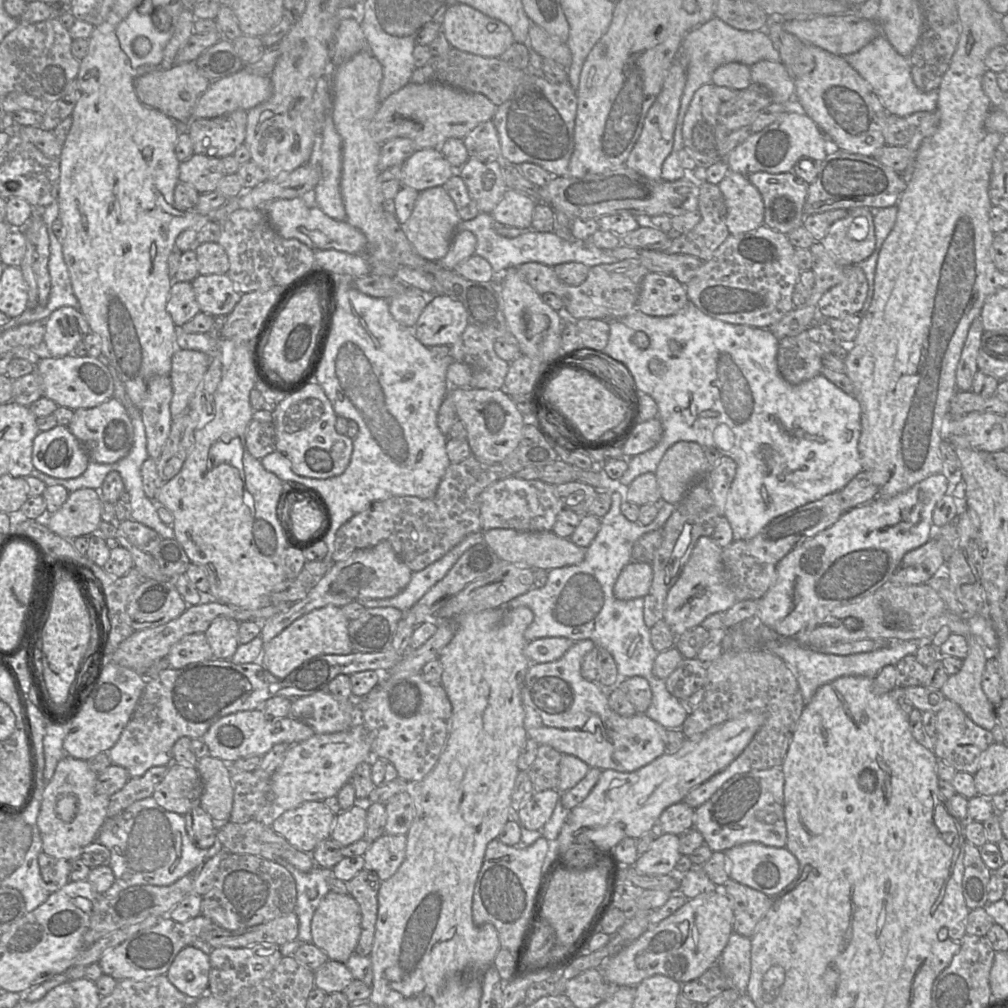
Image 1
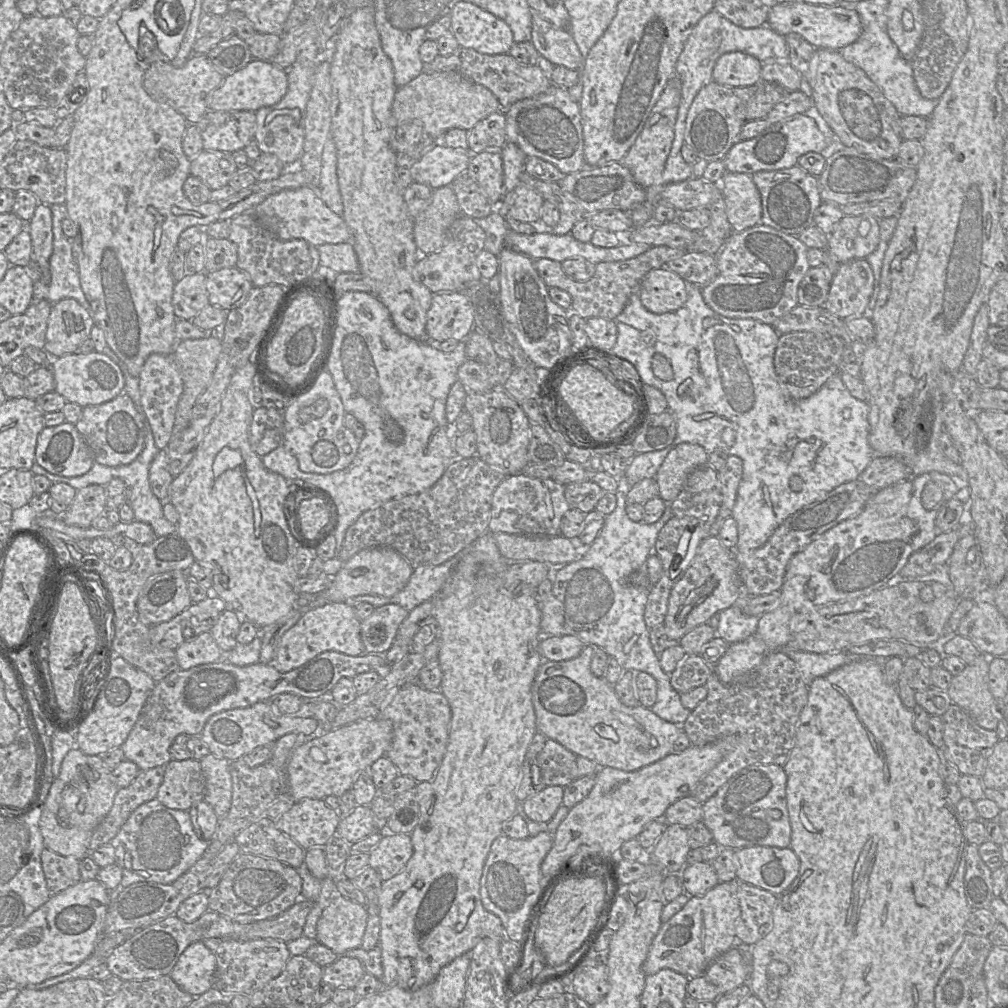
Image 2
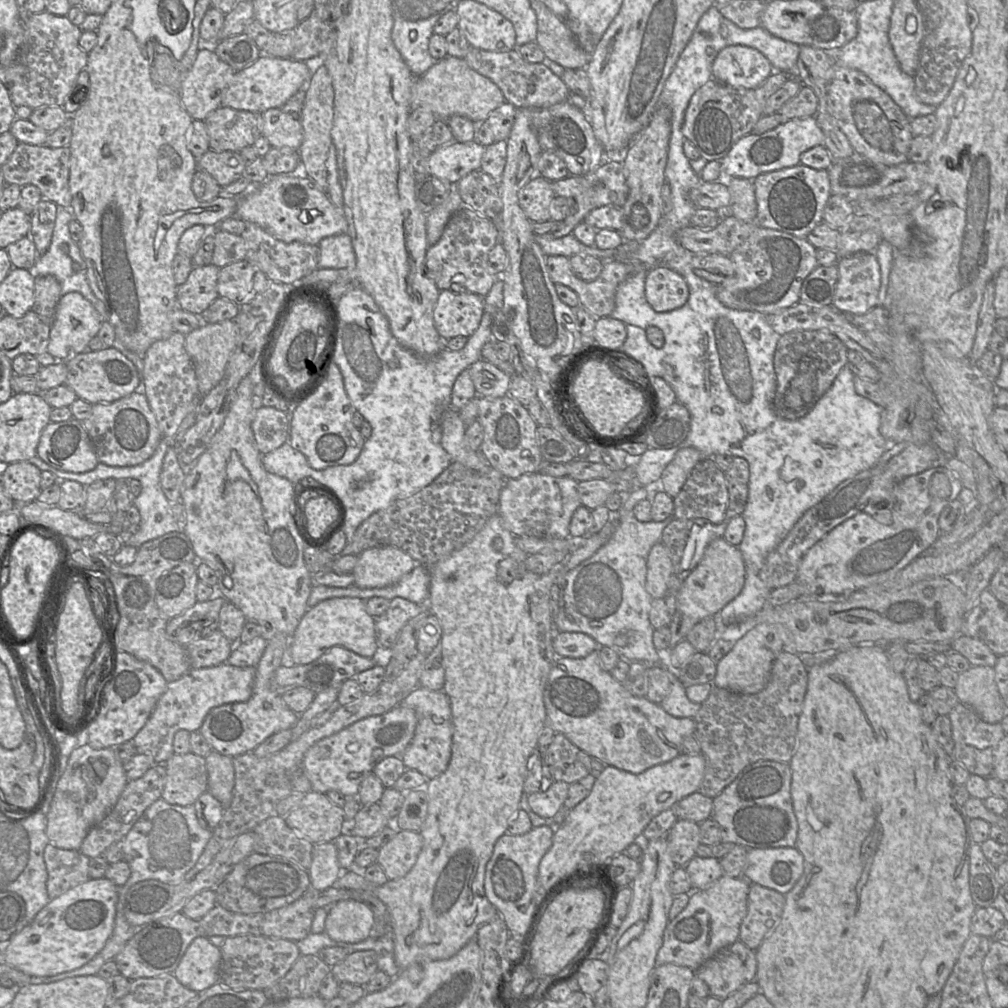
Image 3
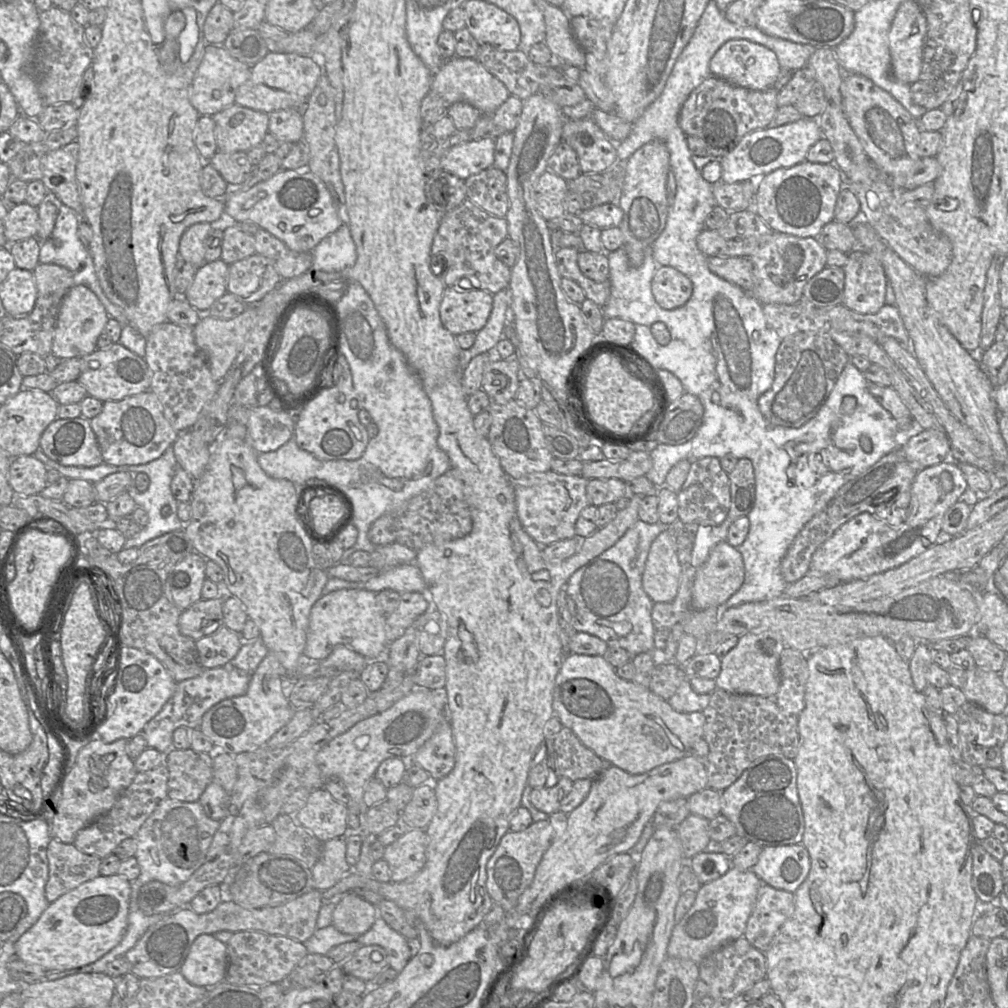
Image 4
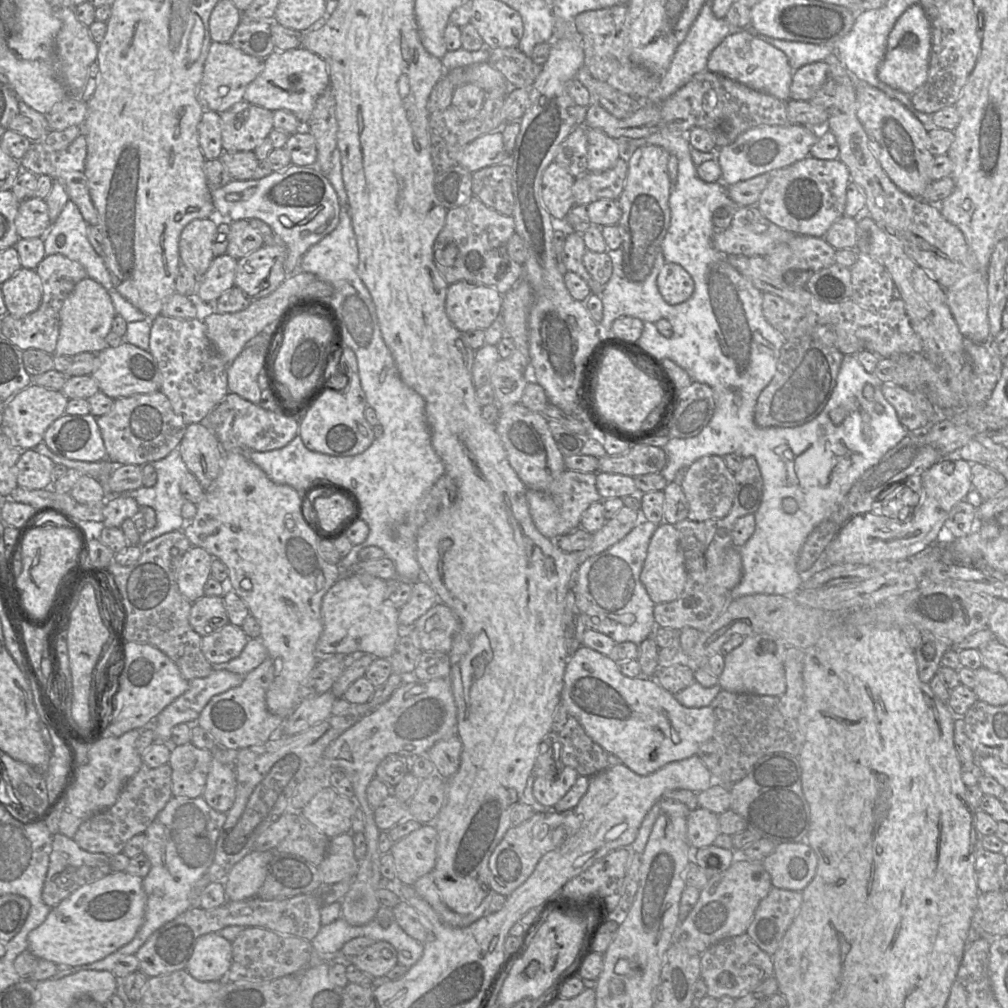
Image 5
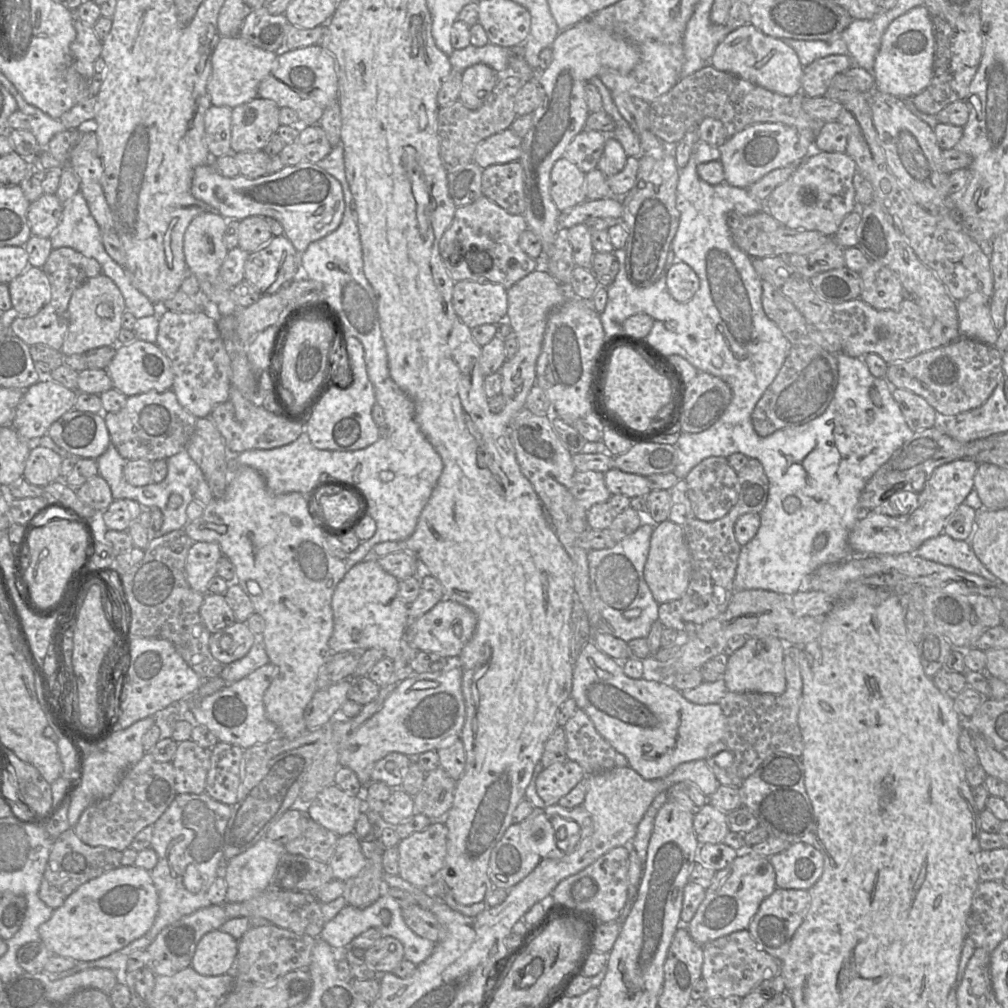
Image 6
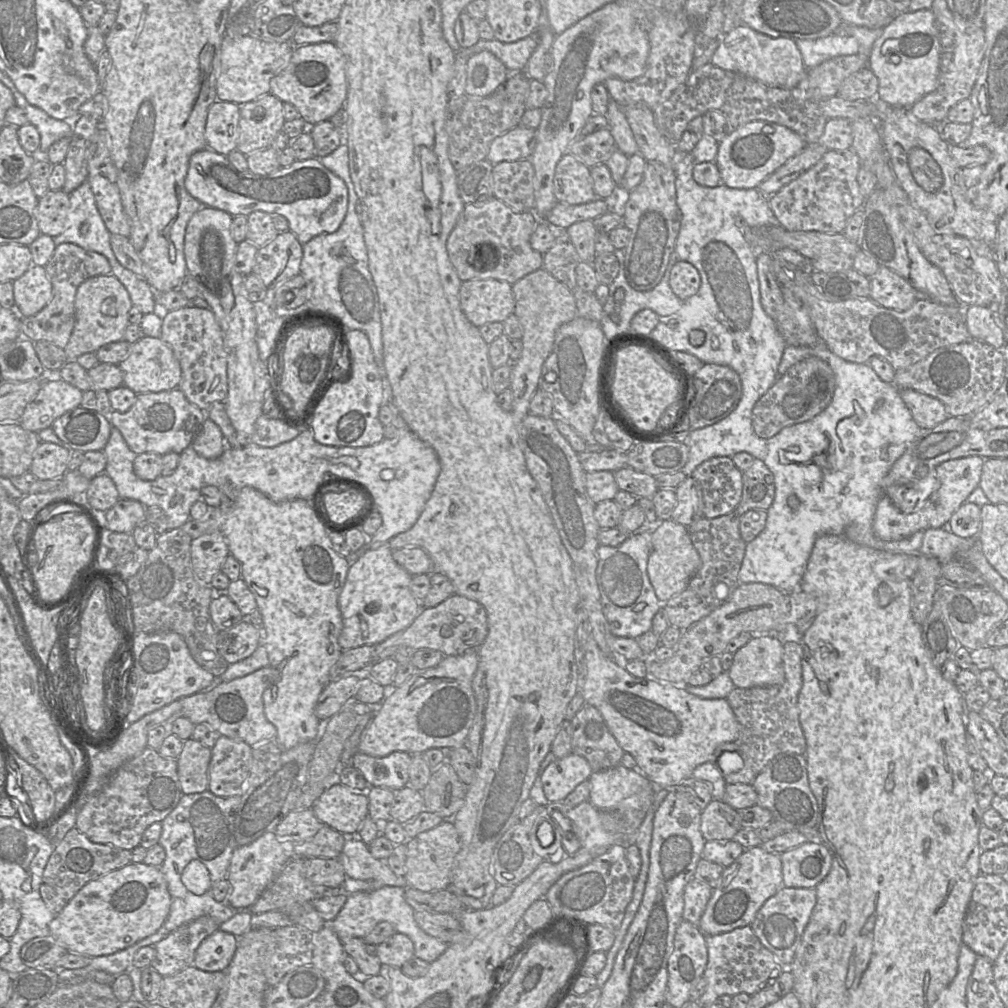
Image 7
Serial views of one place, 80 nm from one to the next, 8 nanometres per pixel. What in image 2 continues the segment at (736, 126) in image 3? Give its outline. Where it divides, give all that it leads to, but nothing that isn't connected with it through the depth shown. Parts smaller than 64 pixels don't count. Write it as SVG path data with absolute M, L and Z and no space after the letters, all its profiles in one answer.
M714 80L702 87L689 108L684 141L700 159L707 162L723 160L729 150L740 140L748 103L757 92L757 85L729 87Z

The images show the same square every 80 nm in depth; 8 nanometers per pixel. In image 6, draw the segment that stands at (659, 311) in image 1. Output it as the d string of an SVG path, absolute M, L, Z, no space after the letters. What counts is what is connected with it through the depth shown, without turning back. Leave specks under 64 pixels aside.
M675 261L666 275L670 295L678 302L687 302L697 292L700 281L695 271L685 262Z

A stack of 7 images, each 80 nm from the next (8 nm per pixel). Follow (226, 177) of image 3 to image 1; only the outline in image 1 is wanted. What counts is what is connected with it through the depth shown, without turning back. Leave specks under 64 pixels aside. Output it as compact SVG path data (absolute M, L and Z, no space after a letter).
M193 154L180 162L179 182L189 183L200 194L215 191L223 176L223 163L220 158Z

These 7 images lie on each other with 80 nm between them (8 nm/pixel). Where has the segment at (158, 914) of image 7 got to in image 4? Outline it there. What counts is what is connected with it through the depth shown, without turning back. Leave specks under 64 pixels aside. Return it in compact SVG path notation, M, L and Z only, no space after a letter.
M119 874L98 876L49 904L39 920L15 943L16 956L48 972L91 964L122 940L128 925L131 883Z

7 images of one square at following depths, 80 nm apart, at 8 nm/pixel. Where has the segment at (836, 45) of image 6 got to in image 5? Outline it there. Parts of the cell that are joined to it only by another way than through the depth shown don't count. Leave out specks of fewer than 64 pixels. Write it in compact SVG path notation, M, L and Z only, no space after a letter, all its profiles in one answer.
M759 36L772 46L784 52L794 71L804 65L824 61L827 56L835 53L834 45L813 44Z

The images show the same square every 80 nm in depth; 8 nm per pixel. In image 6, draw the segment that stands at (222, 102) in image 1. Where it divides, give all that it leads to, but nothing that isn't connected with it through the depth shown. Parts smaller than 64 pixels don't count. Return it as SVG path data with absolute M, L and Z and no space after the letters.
M316 45L289 50L286 53L279 54L271 73L258 87L259 98L272 100L279 108L291 108L297 113L300 125L303 124L303 126L318 124L325 109L335 102L338 96L339 87L335 70L335 59L327 50Z

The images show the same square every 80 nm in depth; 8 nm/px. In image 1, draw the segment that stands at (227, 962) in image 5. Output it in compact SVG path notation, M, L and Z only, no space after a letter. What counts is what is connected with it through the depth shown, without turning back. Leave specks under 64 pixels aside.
M186 946L175 957L166 977L193 1001L207 993L209 971L209 955L193 946Z

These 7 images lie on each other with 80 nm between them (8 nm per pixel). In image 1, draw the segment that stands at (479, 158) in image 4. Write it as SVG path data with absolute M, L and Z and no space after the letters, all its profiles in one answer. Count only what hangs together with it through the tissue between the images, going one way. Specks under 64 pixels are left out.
M425 148L416 150L402 164L402 184L421 192L443 186L456 172L439 148Z

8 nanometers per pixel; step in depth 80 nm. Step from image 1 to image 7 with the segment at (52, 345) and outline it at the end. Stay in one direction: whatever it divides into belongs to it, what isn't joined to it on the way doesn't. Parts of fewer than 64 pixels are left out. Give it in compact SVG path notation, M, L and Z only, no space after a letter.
M113 274L98 275L83 282L75 297L75 325L64 348L67 361L76 360L89 352L95 353L102 346L123 340L132 306L128 291Z

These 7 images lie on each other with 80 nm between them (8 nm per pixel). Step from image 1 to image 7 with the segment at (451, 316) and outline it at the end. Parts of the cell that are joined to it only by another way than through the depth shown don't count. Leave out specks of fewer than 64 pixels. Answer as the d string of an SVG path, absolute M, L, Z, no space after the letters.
M495 279L462 282L459 301L462 312L477 328L492 322L503 323L515 308L512 285Z

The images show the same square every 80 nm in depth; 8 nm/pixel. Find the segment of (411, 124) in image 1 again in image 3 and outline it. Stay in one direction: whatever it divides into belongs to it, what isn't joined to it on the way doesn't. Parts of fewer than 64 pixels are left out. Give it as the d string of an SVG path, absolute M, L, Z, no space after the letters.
M447 55L435 61L423 75L416 77L411 89L410 110L429 107L437 119L447 120L457 114L479 124L504 101L495 83L469 67L464 58Z

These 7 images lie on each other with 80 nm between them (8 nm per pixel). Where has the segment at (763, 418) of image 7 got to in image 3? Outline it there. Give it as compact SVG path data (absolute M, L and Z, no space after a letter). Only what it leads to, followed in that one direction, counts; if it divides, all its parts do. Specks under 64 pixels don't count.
M805 330L782 335L774 354L777 378L776 393L772 402L774 413L779 418L791 421L806 416L847 363L847 347L831 333Z

